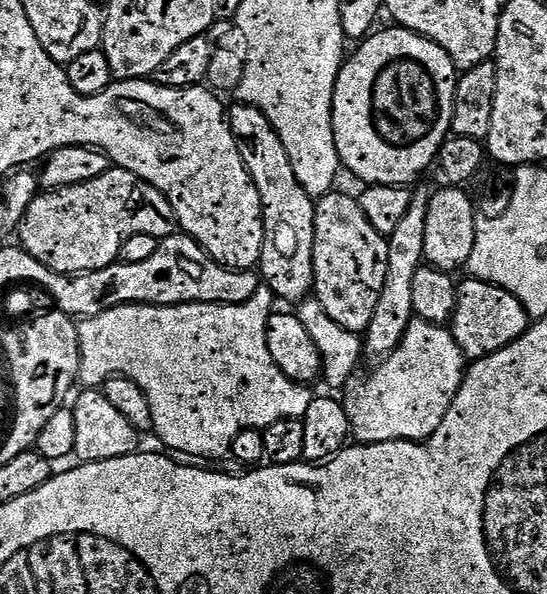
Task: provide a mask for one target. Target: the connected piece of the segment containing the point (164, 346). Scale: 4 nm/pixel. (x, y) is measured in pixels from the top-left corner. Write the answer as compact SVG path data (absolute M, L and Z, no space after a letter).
M258 290L253 297L244 302L234 302L232 304L124 304L118 308L107 310L98 316L86 316L77 325L79 334L79 346L81 347L81 374L80 383L86 389L97 390L104 386L113 376L126 376L131 382L135 382L147 394L147 402L151 402L151 414L153 415L153 432L163 443L168 451L173 454L182 452L182 457L198 456L198 461L213 462L220 456L230 455L235 438L239 438L241 432L246 432L249 428L264 430L280 420L299 420L306 414L315 398L314 393L309 393L310 389L306 385L298 384L283 372L271 358L269 349L269 318L274 311L275 297L268 290Z

